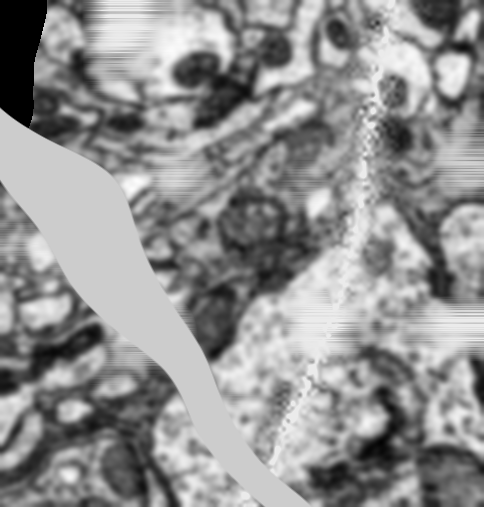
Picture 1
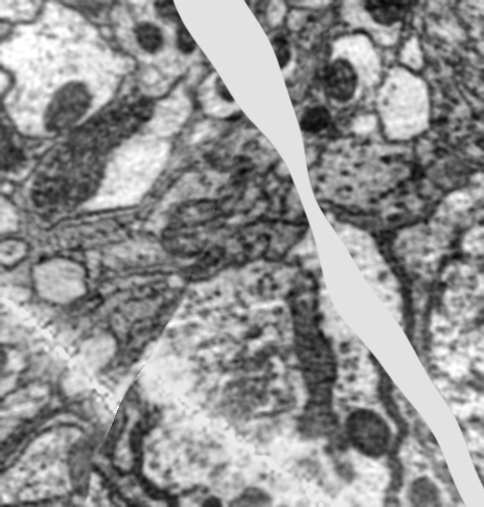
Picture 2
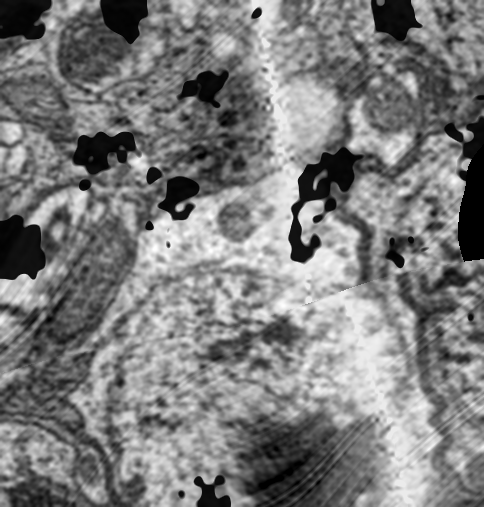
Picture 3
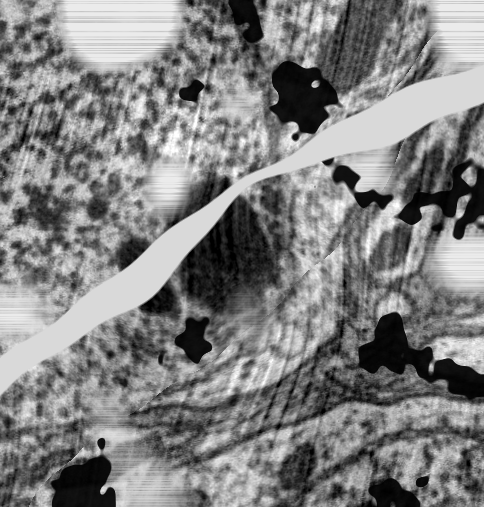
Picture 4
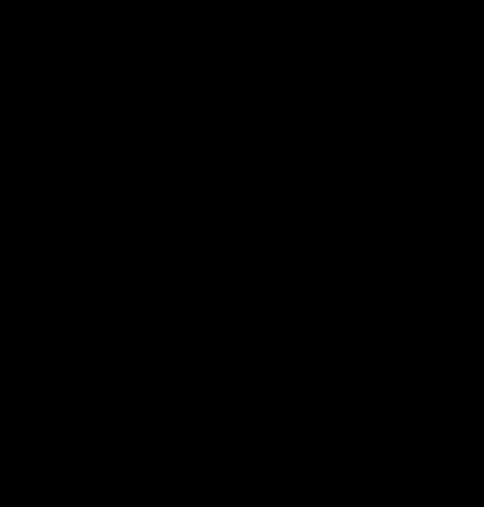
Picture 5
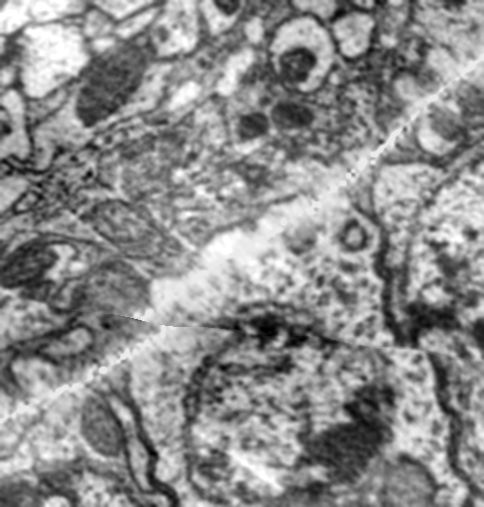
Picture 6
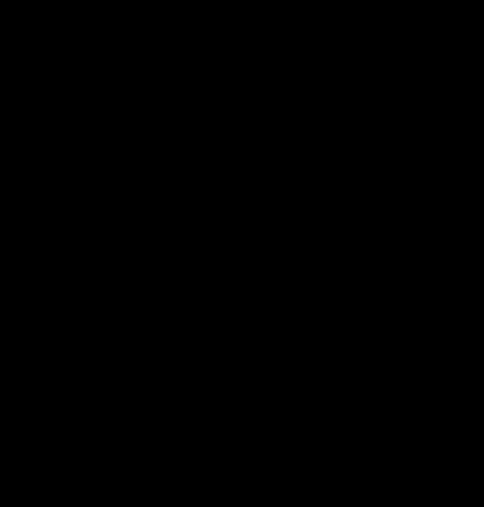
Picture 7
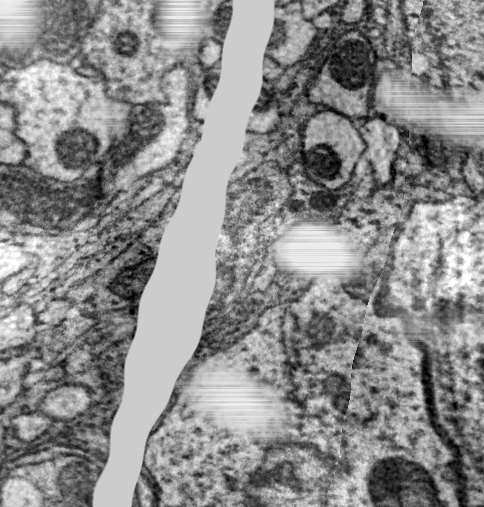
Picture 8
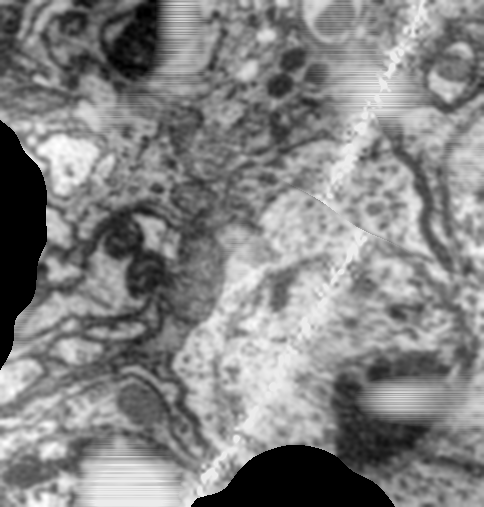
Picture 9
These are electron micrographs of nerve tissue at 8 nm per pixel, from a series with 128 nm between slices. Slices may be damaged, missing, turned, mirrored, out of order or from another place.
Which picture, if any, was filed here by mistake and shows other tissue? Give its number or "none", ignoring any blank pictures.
4

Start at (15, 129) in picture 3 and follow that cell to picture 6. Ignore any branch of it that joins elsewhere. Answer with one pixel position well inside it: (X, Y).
(16, 144)

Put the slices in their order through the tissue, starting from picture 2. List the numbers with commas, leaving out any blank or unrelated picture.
2, 8, 1, 6, 9, 3

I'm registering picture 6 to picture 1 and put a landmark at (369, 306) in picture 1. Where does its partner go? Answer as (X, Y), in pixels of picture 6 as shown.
(295, 299)

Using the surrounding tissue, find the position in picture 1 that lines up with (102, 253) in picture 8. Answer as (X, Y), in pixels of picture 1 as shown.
(232, 183)

